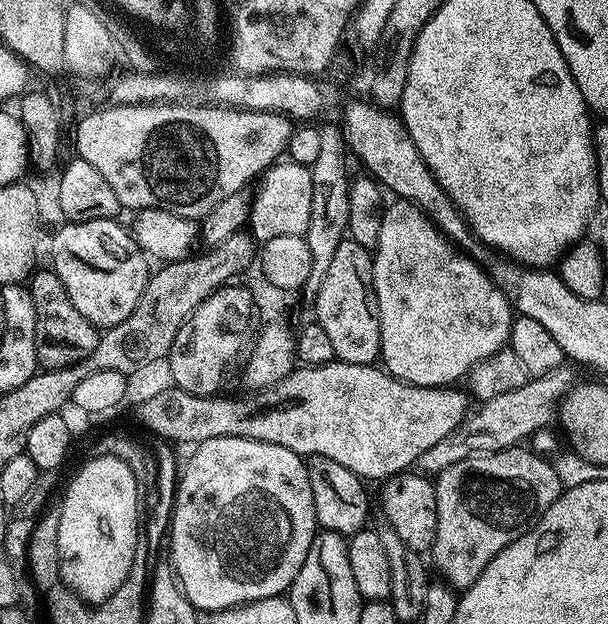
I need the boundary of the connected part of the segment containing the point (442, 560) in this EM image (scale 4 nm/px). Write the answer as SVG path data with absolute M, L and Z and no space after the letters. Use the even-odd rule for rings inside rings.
M518 446L502 452L490 452L471 456L463 462L455 462L455 466L447 466L447 470L436 473L437 490L437 529L435 542L431 549L432 563L438 564L441 573L459 590L469 588L487 570L487 562L499 554L515 538L527 534L534 526L542 512L546 512L563 491L563 485L556 467L543 456L530 451L528 447Z

